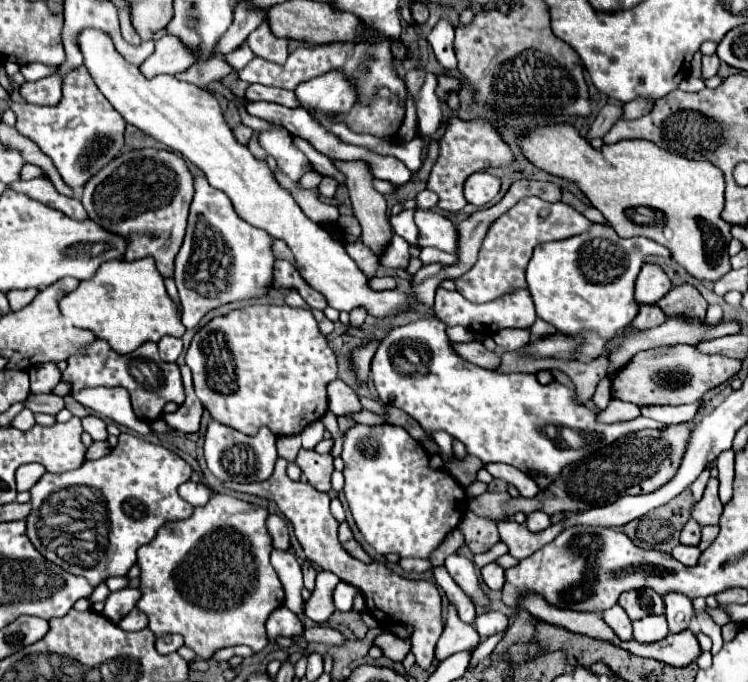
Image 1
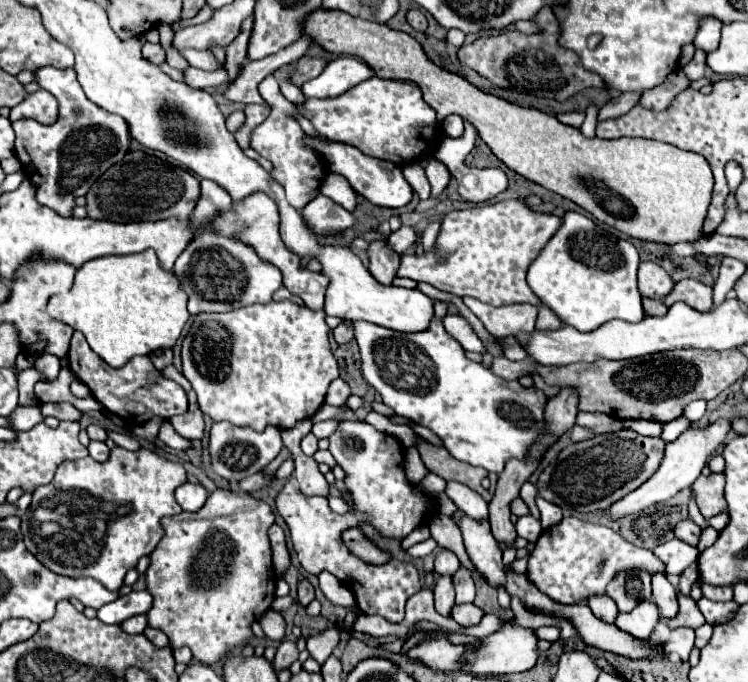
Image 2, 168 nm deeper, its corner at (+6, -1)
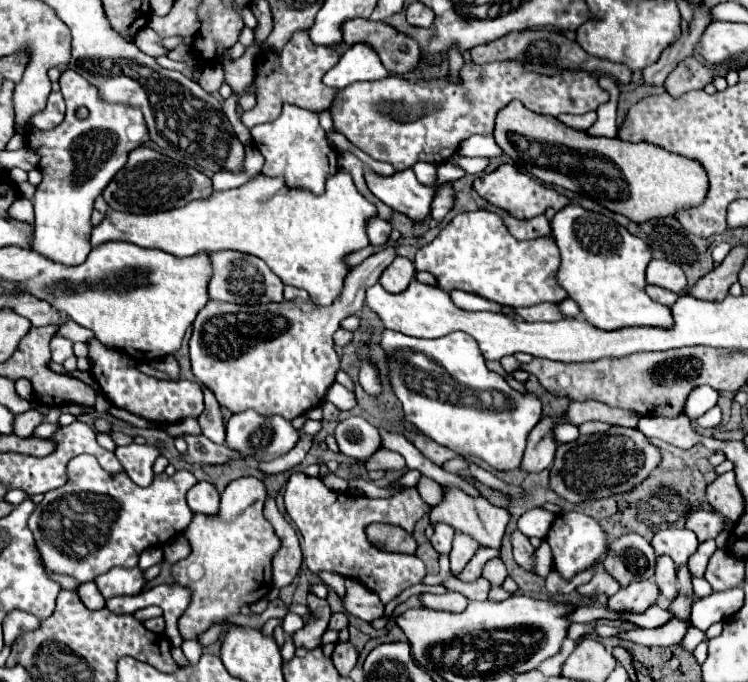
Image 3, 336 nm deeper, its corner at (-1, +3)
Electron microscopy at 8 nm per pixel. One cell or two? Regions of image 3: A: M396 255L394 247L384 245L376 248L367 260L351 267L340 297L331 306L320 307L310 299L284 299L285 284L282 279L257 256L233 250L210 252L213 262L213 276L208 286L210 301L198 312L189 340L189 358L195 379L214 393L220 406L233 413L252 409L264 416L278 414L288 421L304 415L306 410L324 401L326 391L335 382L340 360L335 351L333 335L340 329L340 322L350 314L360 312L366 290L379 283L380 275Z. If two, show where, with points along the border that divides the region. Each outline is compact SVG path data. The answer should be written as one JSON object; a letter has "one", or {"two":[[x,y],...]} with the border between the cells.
{"A":{"two":[[210,299],[239,304],[279,302],[284,299]]}}

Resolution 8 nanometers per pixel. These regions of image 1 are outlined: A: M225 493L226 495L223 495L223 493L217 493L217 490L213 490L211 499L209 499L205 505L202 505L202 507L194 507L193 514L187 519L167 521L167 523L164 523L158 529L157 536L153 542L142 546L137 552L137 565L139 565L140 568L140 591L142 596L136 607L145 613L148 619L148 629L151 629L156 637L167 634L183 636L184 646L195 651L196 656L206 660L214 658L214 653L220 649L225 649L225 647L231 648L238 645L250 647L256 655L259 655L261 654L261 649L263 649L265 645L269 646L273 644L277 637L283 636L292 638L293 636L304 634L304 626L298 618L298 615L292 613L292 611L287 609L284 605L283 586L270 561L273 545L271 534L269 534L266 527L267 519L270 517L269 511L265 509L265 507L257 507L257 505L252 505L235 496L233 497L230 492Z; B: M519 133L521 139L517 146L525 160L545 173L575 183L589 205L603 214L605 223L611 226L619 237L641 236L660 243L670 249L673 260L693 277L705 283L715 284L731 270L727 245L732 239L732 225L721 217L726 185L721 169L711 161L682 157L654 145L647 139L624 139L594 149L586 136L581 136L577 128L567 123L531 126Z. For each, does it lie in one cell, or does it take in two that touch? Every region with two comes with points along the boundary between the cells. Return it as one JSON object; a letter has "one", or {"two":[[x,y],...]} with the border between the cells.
{"A":{"two":[[283,604],[265,622],[265,632],[271,643]]},"B":"one"}

